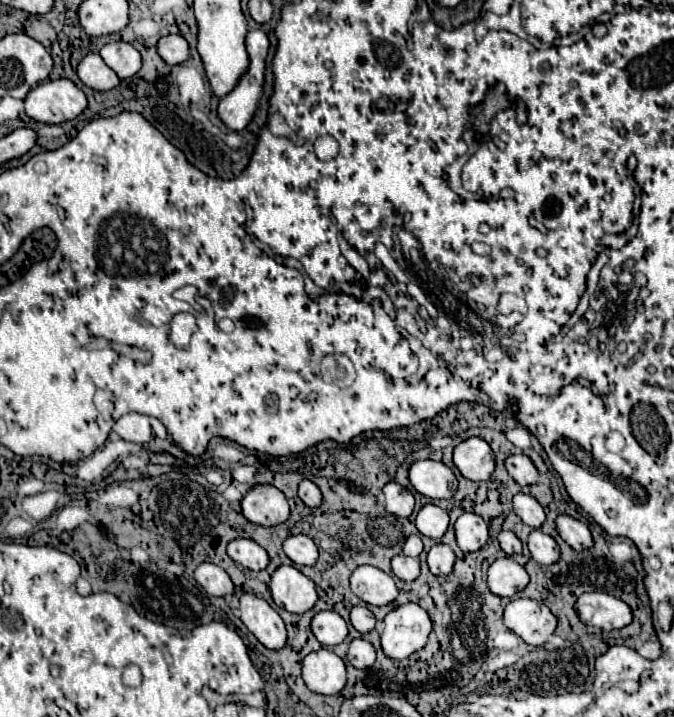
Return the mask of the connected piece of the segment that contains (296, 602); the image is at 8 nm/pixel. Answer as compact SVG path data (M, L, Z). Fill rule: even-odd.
M281 564L269 580L273 602L287 612L307 612L317 602L315 584L293 566Z

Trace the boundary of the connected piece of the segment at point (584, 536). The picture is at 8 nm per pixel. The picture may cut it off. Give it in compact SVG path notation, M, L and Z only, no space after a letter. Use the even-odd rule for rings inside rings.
M557 516L555 518L555 528L559 532L559 536L573 548L573 550L585 550L585 548L591 548L593 546L593 538L591 538L591 532L589 528L571 518L571 516Z

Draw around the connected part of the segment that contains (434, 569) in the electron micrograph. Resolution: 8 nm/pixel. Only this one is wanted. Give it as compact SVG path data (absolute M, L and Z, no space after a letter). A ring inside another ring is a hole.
M435 544L427 552L427 566L435 576L449 574L453 570L453 560L455 560L455 554L447 544Z

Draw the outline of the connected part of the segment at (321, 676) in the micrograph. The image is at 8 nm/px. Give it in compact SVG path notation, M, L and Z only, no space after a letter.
M327 648L309 652L303 658L301 676L305 686L317 694L337 694L347 682L345 662Z

